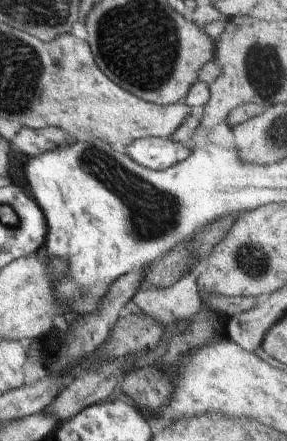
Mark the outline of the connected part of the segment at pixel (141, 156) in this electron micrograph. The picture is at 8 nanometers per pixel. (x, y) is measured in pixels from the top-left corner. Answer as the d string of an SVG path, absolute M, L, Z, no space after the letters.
M141 138L129 144L127 155L147 169L164 170L191 155L193 147L183 144L171 138Z

